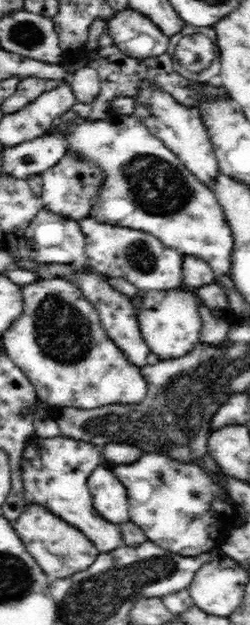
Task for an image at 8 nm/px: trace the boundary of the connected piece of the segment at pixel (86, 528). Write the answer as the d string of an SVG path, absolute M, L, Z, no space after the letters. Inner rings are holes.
M65 436L30 440L22 452L21 474L24 484L25 502L38 503L64 521L78 528L99 550L111 552L124 545L121 525L105 519L94 507L91 493L86 486L92 470L100 466L100 448L76 442Z

